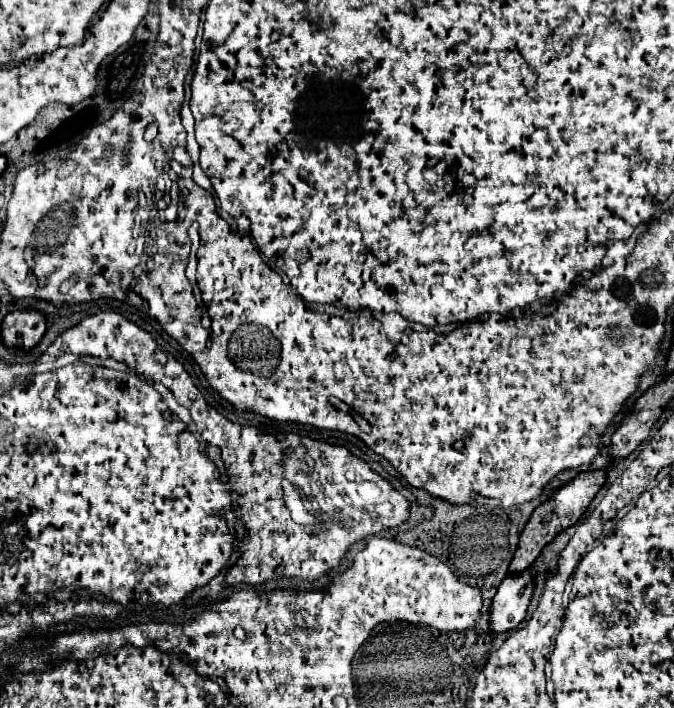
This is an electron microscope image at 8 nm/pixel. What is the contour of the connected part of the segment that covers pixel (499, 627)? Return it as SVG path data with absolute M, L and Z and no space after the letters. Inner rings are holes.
M524 571L520 575L506 575L506 579L500 583L492 599L492 605L490 605L490 633L492 635L506 633L520 625L520 621L526 617L526 609L528 609L532 591L534 591L534 575L530 571Z

